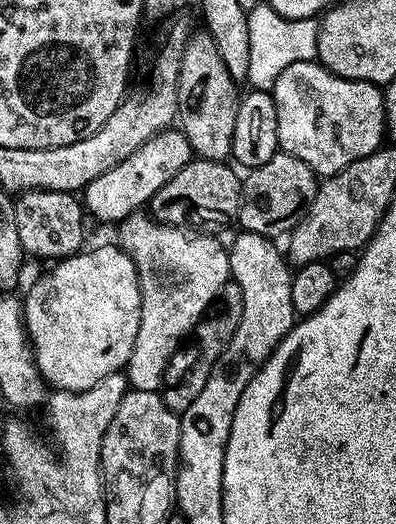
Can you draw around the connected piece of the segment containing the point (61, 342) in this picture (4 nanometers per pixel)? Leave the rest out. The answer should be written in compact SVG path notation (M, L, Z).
M111 243L111 245L99 245L96 249L84 248L71 257L65 257L54 262L48 269L51 270L44 277L37 278L32 283L27 297L22 298L23 322L27 325L27 337L31 341L31 349L35 352L35 362L41 371L43 380L52 390L64 393L80 393L89 387L97 387L97 383L101 383L101 379L105 379L105 375L113 375L127 368L127 360L133 351L133 343L137 339L137 327L144 324L143 291L139 288L137 267L133 267L133 259L129 259L129 255L124 249L119 248L118 244Z

